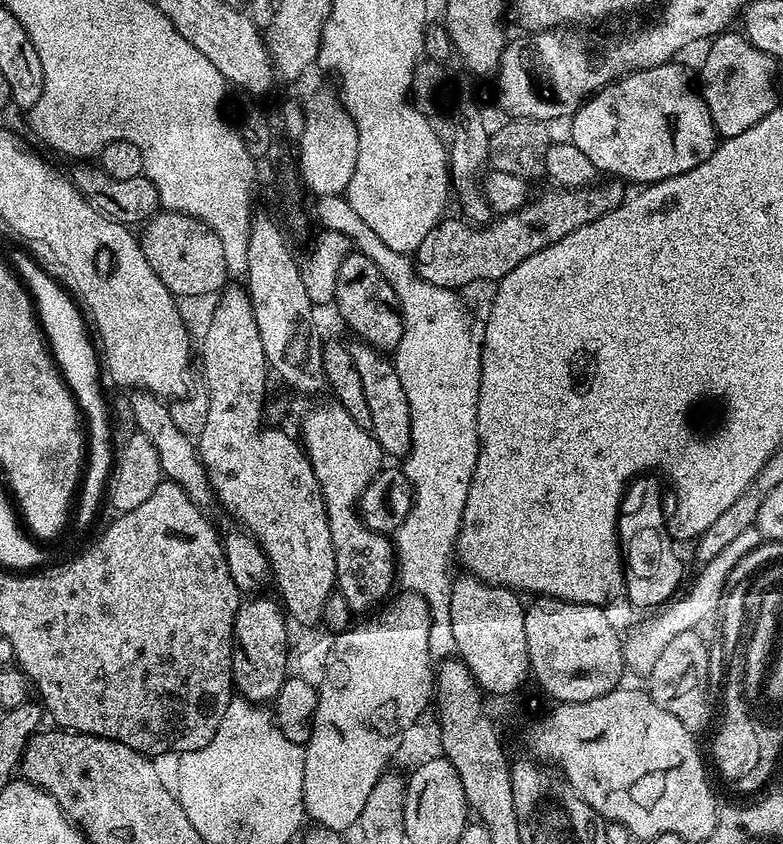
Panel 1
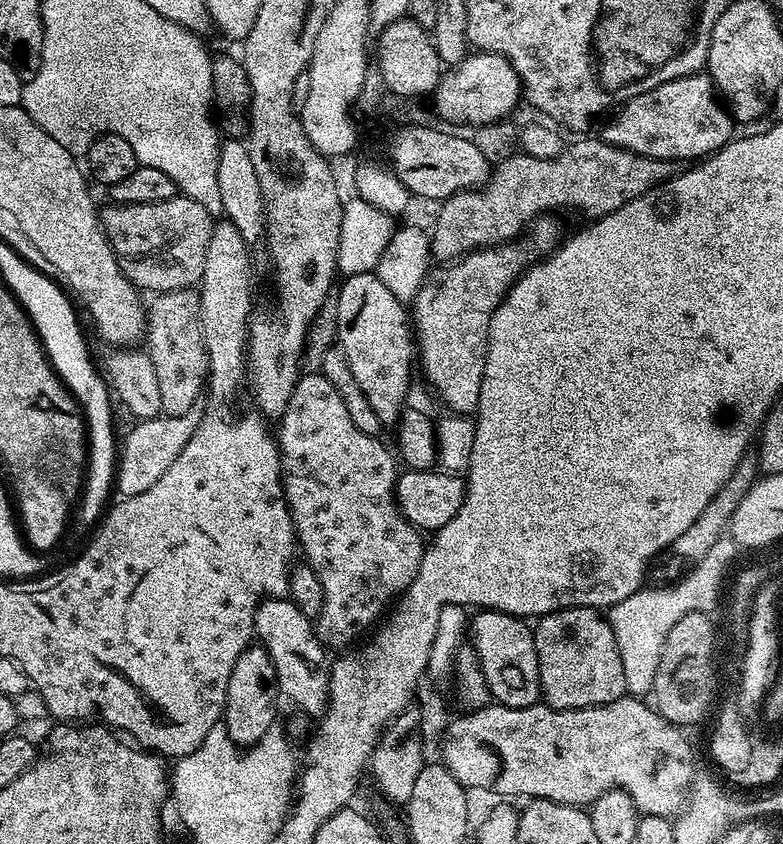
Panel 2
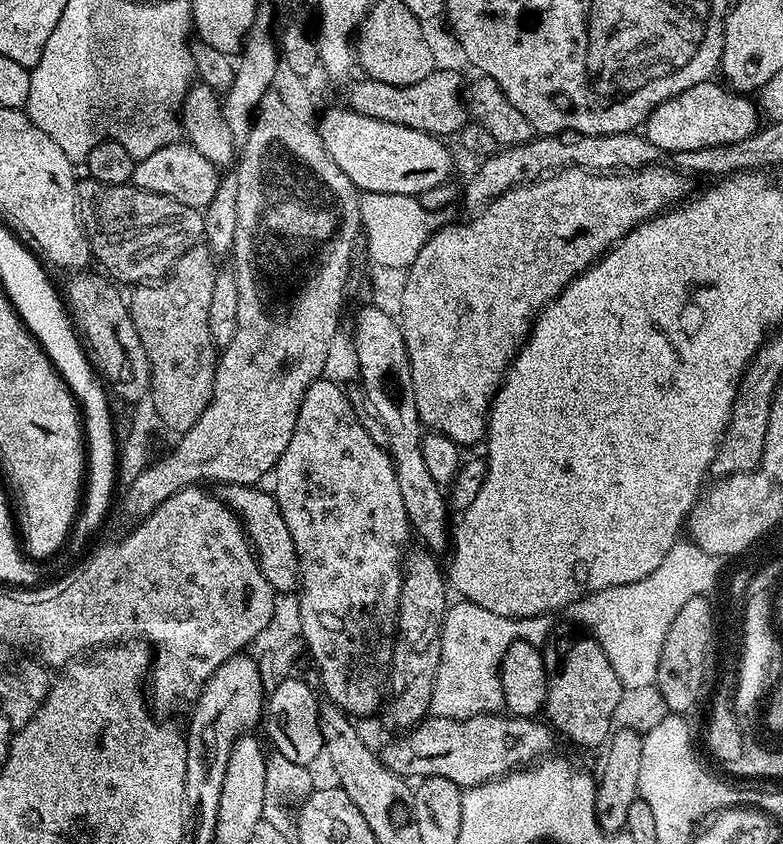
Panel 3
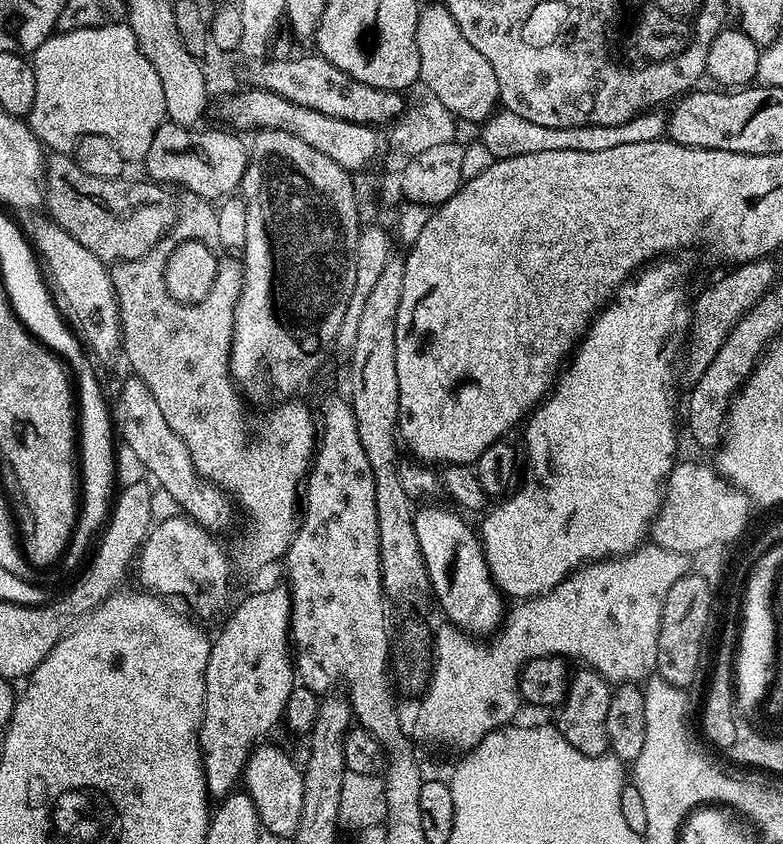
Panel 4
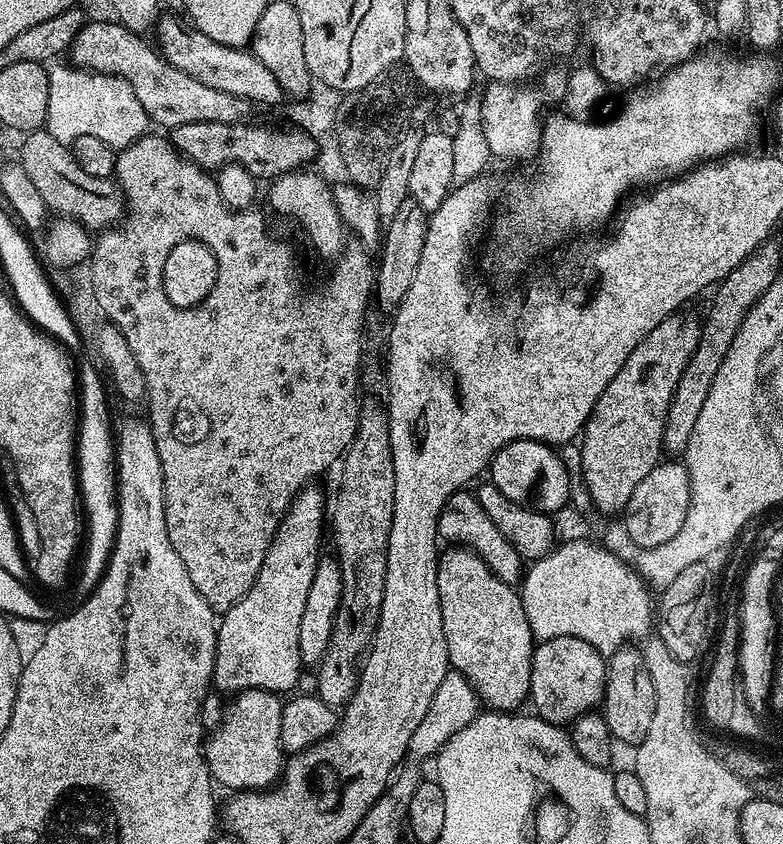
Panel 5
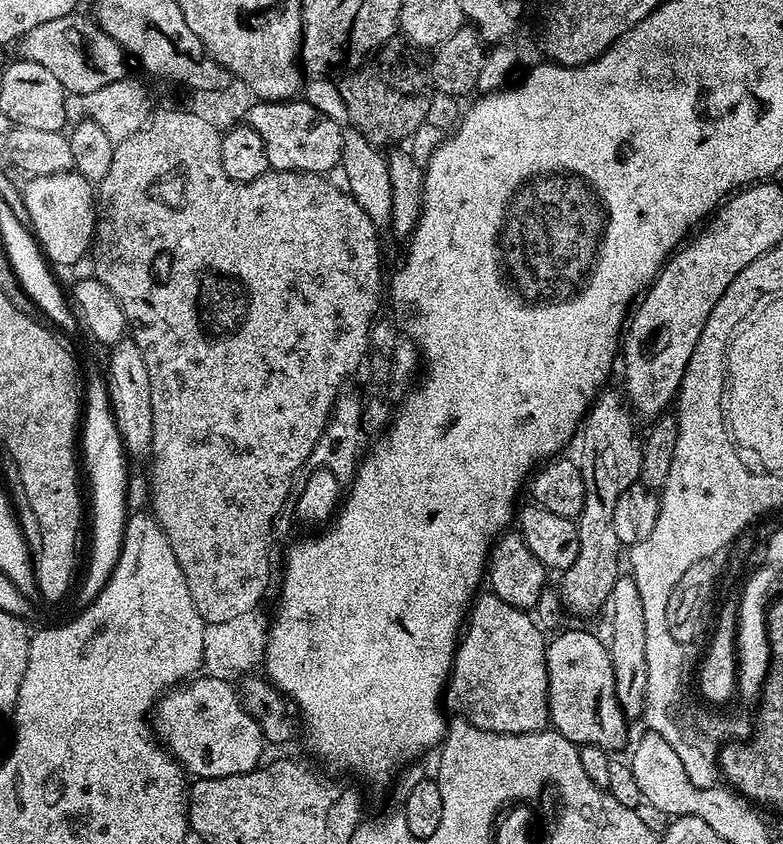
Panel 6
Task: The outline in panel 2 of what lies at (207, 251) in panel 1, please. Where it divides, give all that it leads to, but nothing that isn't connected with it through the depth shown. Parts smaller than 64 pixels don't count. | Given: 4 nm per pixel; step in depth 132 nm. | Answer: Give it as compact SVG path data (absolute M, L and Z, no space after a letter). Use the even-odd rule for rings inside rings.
M183 194L158 202L109 205L99 209L100 227L114 250L122 274L126 274L131 284L148 294L199 285L202 266L206 263L206 246L210 246L214 227L213 213Z

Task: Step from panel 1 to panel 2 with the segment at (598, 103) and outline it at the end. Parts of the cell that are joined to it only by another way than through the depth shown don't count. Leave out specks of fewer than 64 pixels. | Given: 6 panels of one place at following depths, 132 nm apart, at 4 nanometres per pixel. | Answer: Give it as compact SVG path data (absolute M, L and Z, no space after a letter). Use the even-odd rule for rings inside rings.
M704 72L674 78L674 82L662 82L662 86L654 86L654 90L646 90L646 94L638 94L638 98L619 105L612 118L602 132L605 142L646 158L692 162L711 156L730 139L730 113L722 103L711 76Z

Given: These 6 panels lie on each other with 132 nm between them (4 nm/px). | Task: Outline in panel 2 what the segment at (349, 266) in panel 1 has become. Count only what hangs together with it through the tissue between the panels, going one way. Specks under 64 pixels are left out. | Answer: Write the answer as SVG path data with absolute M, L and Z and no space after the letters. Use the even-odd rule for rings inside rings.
M367 272L366 274L354 274L347 277L343 281L344 285L339 288L334 296L334 304L336 300L336 336L338 339L338 347L346 354L346 362L350 362L350 371L354 373L354 378L358 382L358 387L362 389L362 394L366 394L366 398L370 402L370 407L374 409L374 414L378 414L381 425L392 426L400 419L402 409L405 407L404 399L408 396L408 387L412 384L412 364L414 368L414 328L410 323L410 312L406 307L405 301L394 298L394 294L390 294L390 290L386 290L386 286L382 286L380 279L376 277L375 272Z

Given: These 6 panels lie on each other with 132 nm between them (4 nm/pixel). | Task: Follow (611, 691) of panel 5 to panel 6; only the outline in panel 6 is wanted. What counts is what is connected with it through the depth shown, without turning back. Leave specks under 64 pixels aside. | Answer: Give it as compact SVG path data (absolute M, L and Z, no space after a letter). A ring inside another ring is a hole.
M618 582L612 591L612 640L608 645L612 654L618 702L629 721L638 721L644 715L646 702L646 622L643 619L642 598L630 582Z

